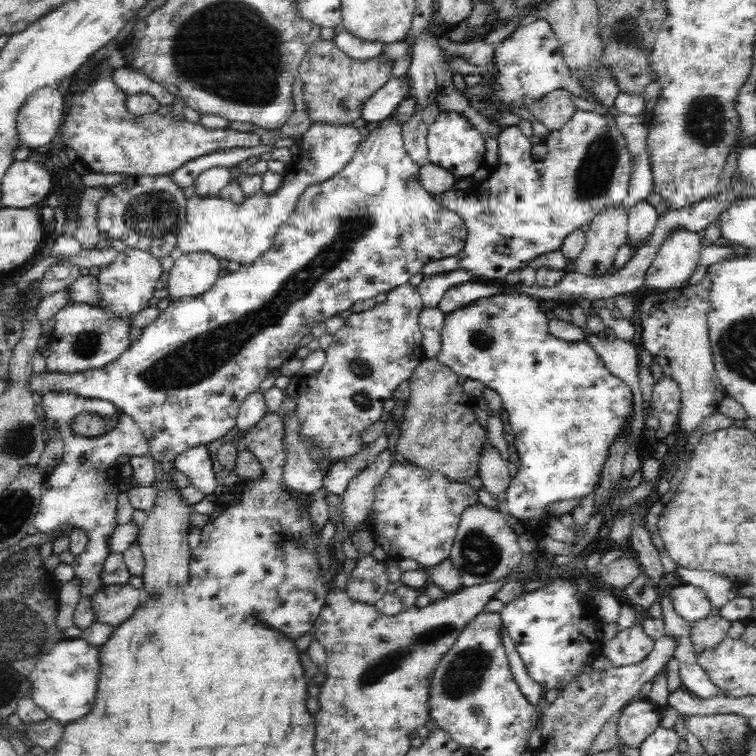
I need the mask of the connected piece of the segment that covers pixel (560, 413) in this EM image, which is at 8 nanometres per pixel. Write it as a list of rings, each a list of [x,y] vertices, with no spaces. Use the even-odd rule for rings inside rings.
[[[505,283],[498,288],[496,294],[480,298],[480,300],[464,306],[464,308],[456,308],[456,310],[448,312],[448,314],[445,314],[444,326],[441,327],[441,351],[437,355],[437,360],[442,365],[449,366],[458,376],[480,380],[485,387],[492,388],[492,390],[500,394],[502,410],[508,412],[509,422],[512,431],[514,431],[513,446],[516,447],[516,452],[518,453],[519,466],[517,471],[512,472],[512,478],[508,483],[507,493],[504,494],[503,500],[498,502],[500,505],[499,509],[502,514],[513,516],[518,522],[524,524],[525,533],[537,540],[546,534],[545,530],[552,519],[552,515],[550,515],[550,506],[552,504],[563,500],[574,500],[574,498],[582,499],[596,488],[596,483],[601,478],[603,467],[607,462],[608,453],[614,444],[616,434],[624,430],[622,426],[626,422],[626,416],[632,412],[633,408],[633,394],[630,392],[628,385],[610,374],[598,353],[594,352],[594,349],[587,341],[566,342],[550,335],[548,332],[549,318],[540,309],[541,302],[542,300],[539,298],[532,298],[521,292],[521,290],[517,290],[517,287],[512,287],[512,285]]]

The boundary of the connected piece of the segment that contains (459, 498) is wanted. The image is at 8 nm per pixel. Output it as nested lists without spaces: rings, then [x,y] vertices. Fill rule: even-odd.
[[[394,463],[376,486],[371,532],[387,557],[412,558],[421,568],[434,567],[449,558],[464,510],[477,504],[477,490],[468,483],[452,482],[439,471],[424,470],[414,463]]]

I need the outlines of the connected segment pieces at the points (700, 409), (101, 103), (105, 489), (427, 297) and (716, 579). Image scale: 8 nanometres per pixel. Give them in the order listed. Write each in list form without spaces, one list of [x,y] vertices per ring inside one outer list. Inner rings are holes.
[[[706,275],[699,285],[682,287],[672,295],[672,302],[656,304],[654,296],[646,296],[638,304],[637,315],[642,327],[639,348],[648,350],[652,360],[660,365],[662,376],[676,381],[680,389],[680,412],[676,418],[675,435],[692,434],[705,418],[719,412],[720,403],[725,400],[725,388],[719,381],[713,352],[709,341],[707,312],[710,308],[710,277]]]
[[[114,69],[100,72],[100,76],[90,82],[80,94],[66,96],[66,122],[62,125],[62,144],[79,158],[85,166],[102,174],[136,174],[142,176],[166,176],[188,160],[199,156],[232,148],[250,148],[260,144],[260,135],[254,132],[242,132],[231,128],[206,130],[203,125],[196,126],[190,122],[176,122],[170,114],[158,116],[158,113],[147,115],[133,115],[127,110],[127,96],[115,86]]]
[[[48,393],[42,396],[41,404],[48,420],[56,420],[60,425],[60,433],[64,439],[64,457],[43,482],[41,502],[33,526],[38,534],[51,535],[52,541],[60,537],[69,538],[76,529],[84,531],[84,535],[88,537],[86,550],[74,559],[71,566],[74,568],[74,575],[82,581],[81,596],[87,597],[102,588],[100,573],[109,554],[106,540],[117,527],[116,493],[119,492],[121,484],[119,459],[122,456],[146,456],[149,454],[149,445],[136,421],[111,401],[78,397],[72,393]],[[82,413],[112,419],[114,426],[98,436],[76,435],[71,422]]]
[[[457,268],[452,270],[451,273],[432,274],[430,277],[424,276],[416,284],[416,288],[419,290],[424,309],[435,309],[439,308],[439,302],[449,288],[472,280],[474,280],[472,273]]]
[[[677,566],[676,573],[682,584],[700,587],[711,602],[712,608],[720,609],[726,602],[730,602],[737,597],[738,586],[729,582],[720,574],[707,572],[706,570],[689,570],[682,566]]]

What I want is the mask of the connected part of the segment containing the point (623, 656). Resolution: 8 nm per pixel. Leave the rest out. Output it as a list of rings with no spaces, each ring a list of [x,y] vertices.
[[[636,624],[619,630],[612,639],[603,642],[602,654],[605,659],[612,660],[614,667],[620,668],[642,662],[653,651],[654,643]]]

